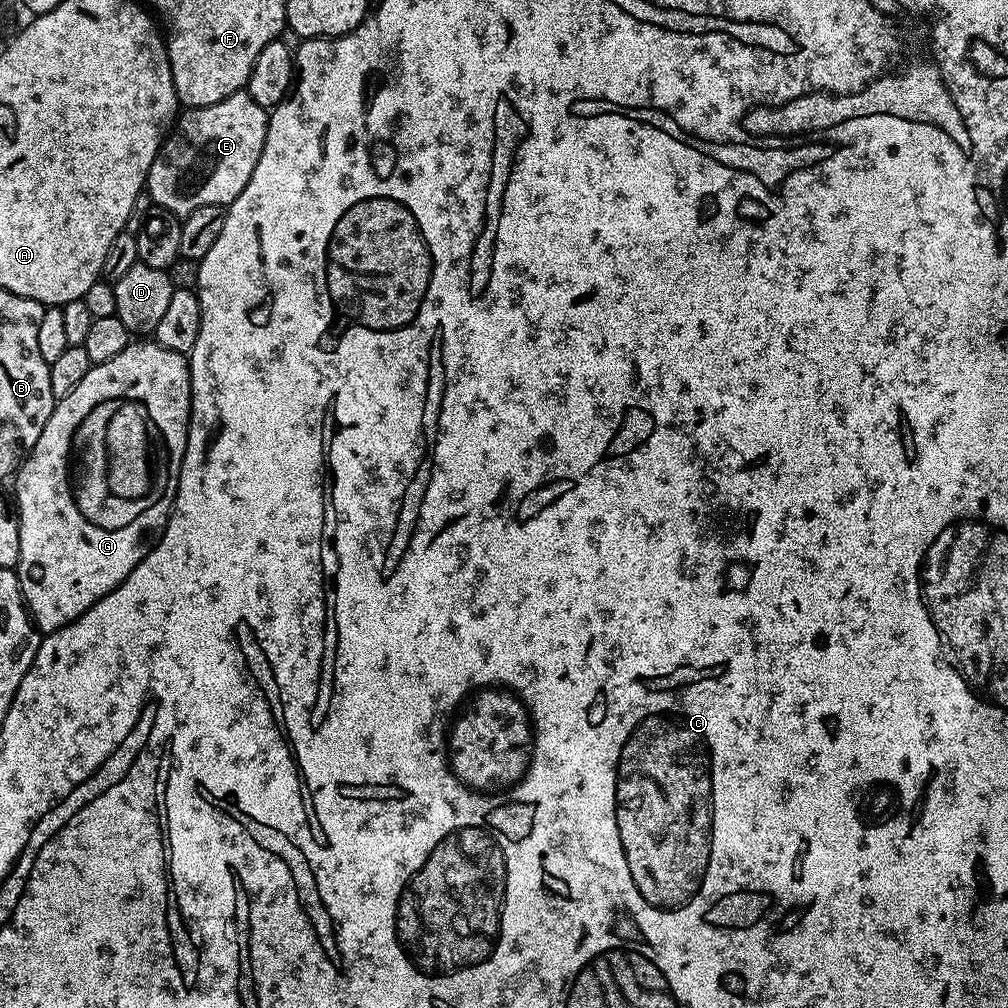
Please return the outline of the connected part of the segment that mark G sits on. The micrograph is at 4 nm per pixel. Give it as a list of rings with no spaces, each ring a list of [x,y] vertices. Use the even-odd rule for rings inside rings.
[[[130,342],[122,354],[114,354],[110,362],[94,364],[86,378],[70,390],[70,394],[59,397],[56,409],[50,414],[50,422],[42,430],[42,438],[32,447],[15,473],[16,492],[14,503],[20,518],[20,562],[14,571],[20,577],[20,595],[39,631],[47,634],[65,628],[90,606],[99,602],[100,597],[113,592],[152,551],[168,524],[168,517],[176,502],[176,487],[180,481],[182,458],[186,454],[188,441],[188,416],[192,413],[192,375],[188,373],[188,360],[185,353],[163,348],[161,344],[136,344]]]

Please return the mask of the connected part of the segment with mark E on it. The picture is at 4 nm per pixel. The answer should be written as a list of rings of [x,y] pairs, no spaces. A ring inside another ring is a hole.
[[[244,90],[230,94],[222,102],[181,111],[150,166],[146,191],[152,196],[153,205],[183,218],[188,215],[190,204],[192,208],[207,204],[232,204],[234,198],[246,190],[246,182],[250,182],[254,166],[258,166],[258,158],[262,158],[269,115],[269,109],[258,106],[258,102],[254,102],[254,98],[250,98]],[[188,184],[196,184],[192,188],[192,201],[189,204]]]

